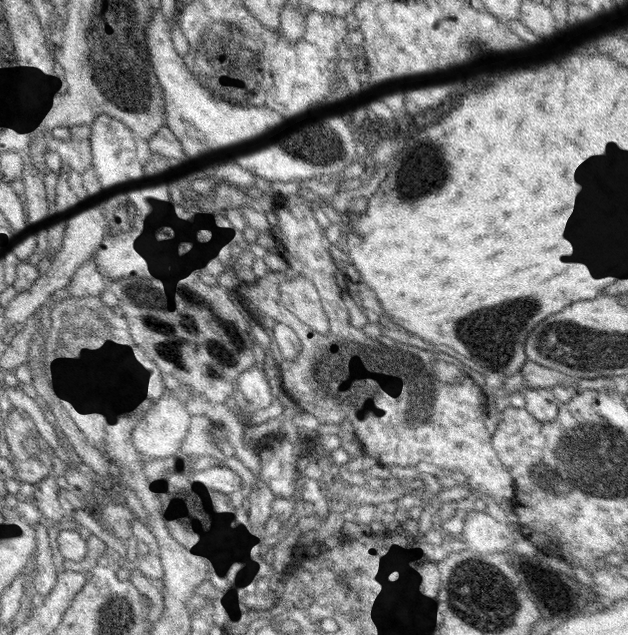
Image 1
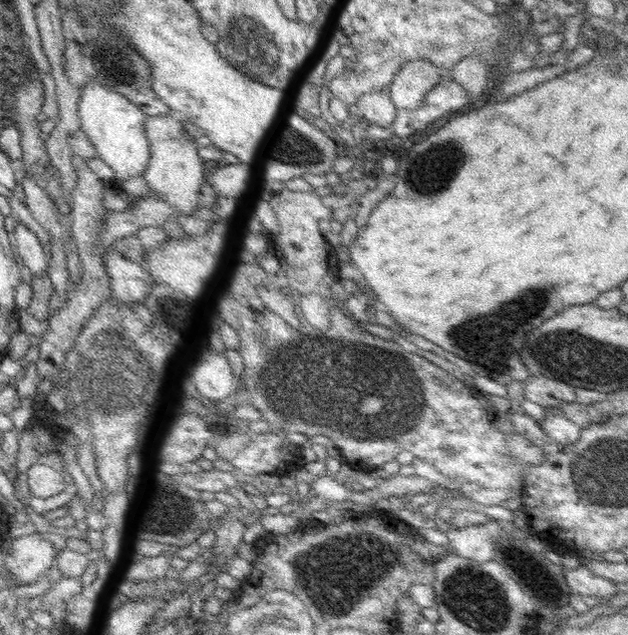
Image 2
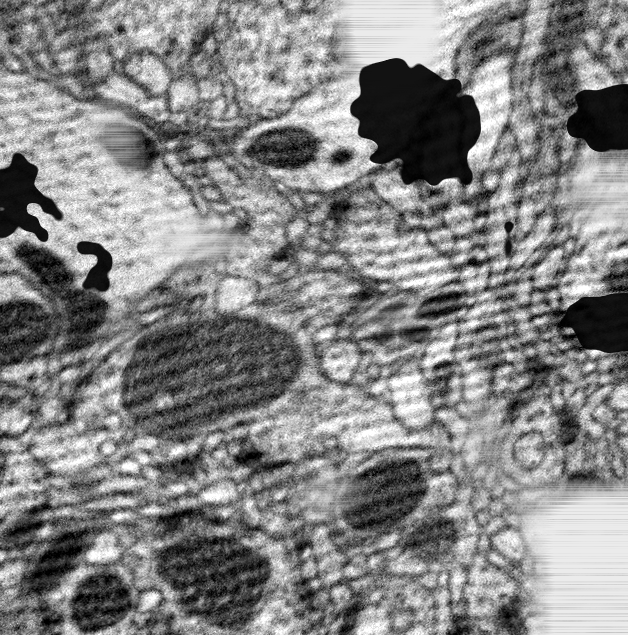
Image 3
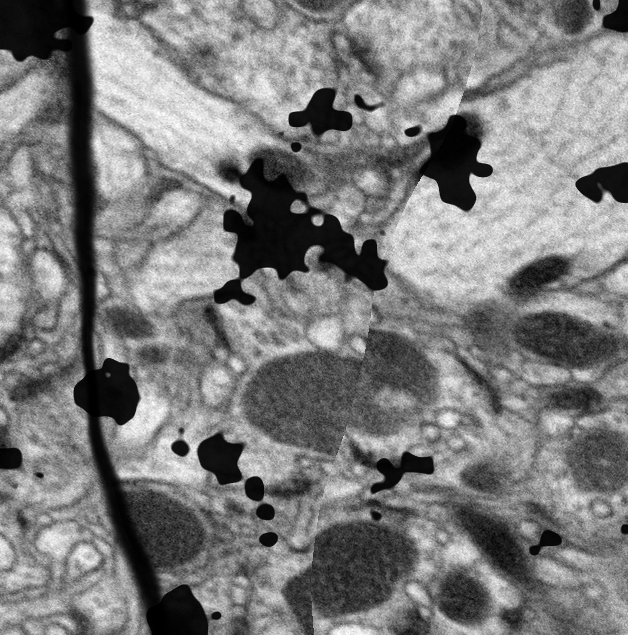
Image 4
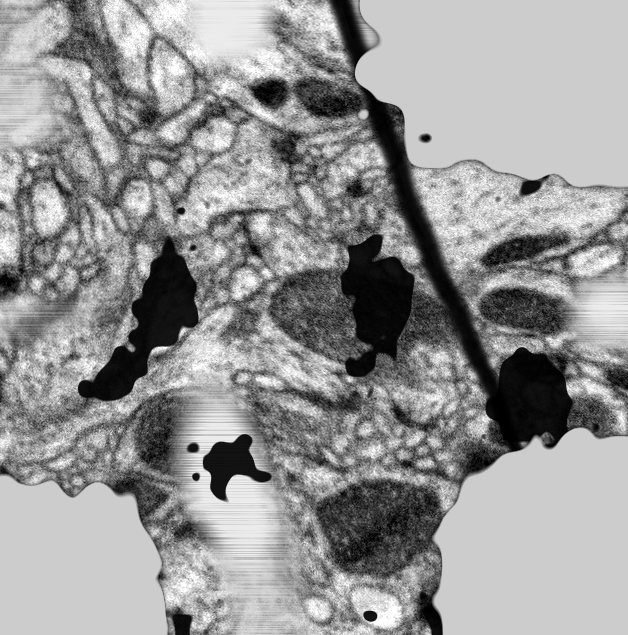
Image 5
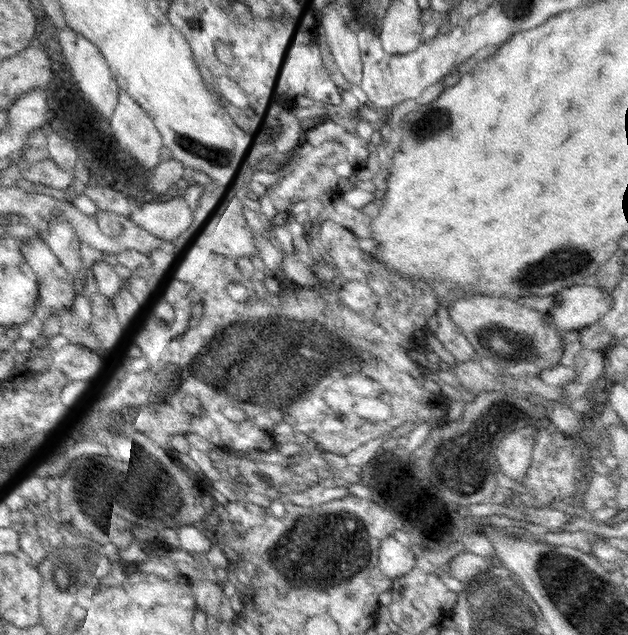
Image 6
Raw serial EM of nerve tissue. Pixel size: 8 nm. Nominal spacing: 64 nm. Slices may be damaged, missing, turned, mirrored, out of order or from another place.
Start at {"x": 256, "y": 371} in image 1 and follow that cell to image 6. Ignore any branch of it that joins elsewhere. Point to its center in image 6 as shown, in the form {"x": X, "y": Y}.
{"x": 157, "y": 340}

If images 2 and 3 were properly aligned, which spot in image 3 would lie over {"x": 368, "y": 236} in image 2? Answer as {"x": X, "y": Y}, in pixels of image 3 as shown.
{"x": 195, "y": 213}

